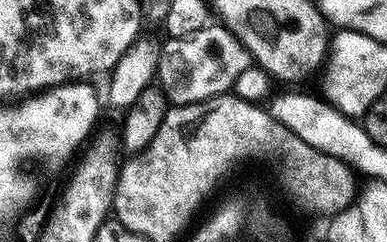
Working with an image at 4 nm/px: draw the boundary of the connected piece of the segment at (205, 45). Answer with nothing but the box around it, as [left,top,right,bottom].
[155,24,252,106]

